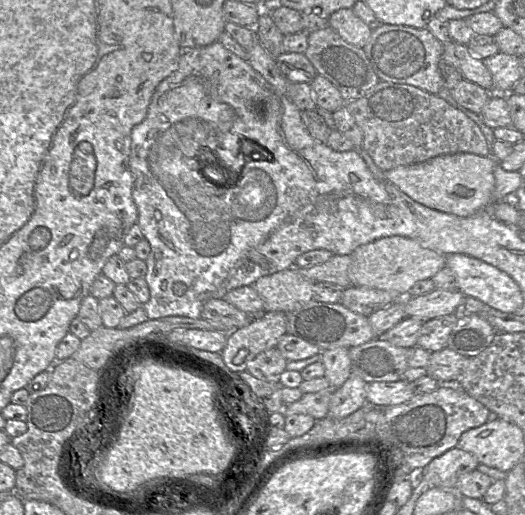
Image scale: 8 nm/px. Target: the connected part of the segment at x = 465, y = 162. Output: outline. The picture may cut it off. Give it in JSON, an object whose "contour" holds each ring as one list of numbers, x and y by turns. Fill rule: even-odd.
{"contour":[[473,153,443,154,422,163,398,166,384,172,384,180,429,208,468,217,488,209,494,202,494,169,498,162,492,155,484,157]]}

